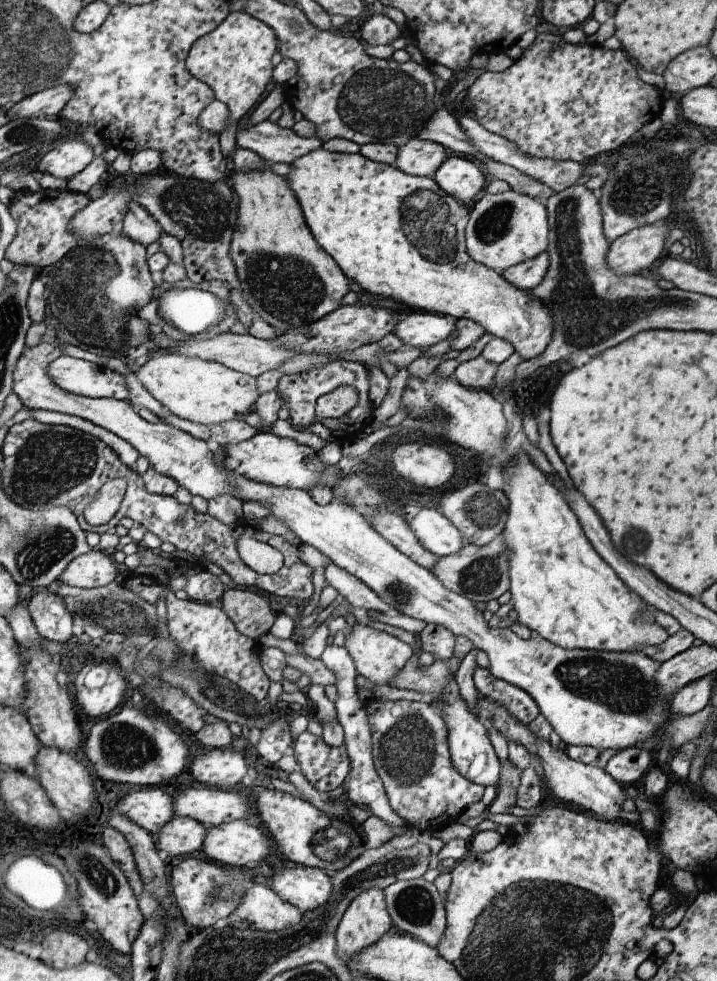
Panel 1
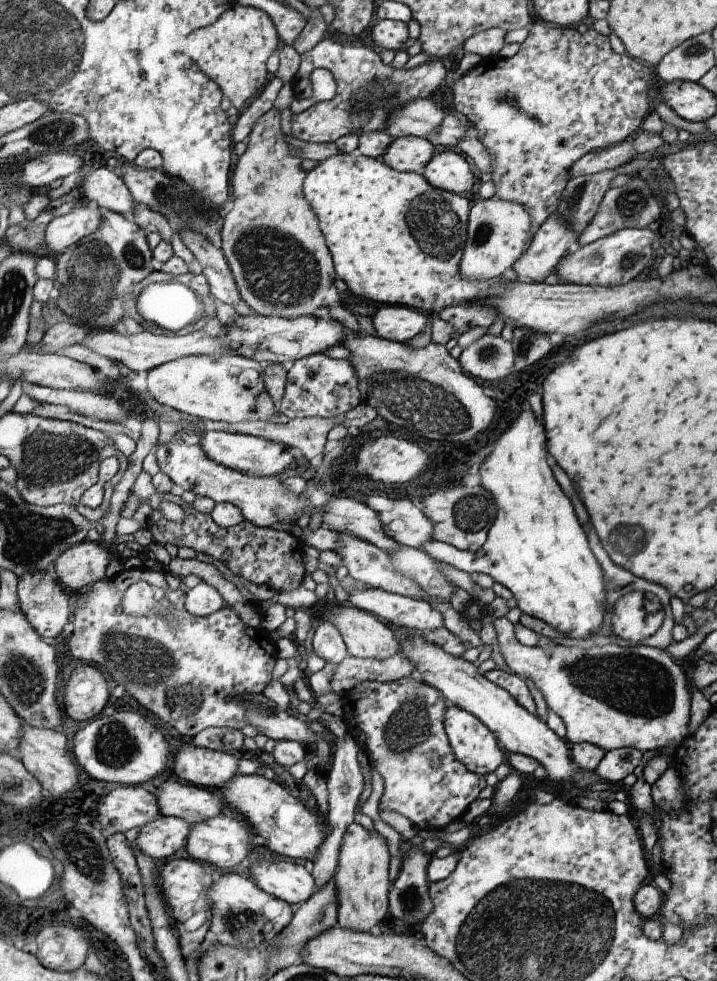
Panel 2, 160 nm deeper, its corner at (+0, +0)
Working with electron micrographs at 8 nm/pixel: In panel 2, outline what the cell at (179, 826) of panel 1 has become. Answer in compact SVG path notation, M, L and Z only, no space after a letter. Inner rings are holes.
M161 815L139 827L130 846L154 860L170 858L186 846L190 829L189 822L181 818Z

